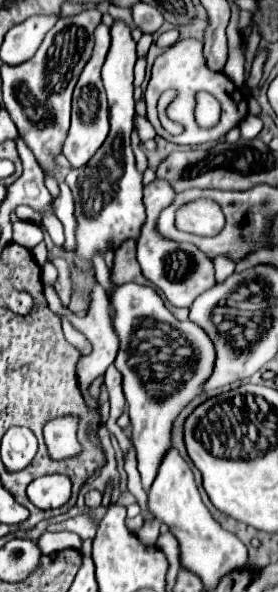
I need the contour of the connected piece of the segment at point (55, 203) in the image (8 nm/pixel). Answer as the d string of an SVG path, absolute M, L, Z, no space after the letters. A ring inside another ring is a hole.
M61 182L59 188L59 196L55 196L51 200L51 208L55 212L55 216L61 220L61 224L65 226L65 238L67 242L64 249L73 252L73 242L75 242L75 216L73 216L73 196L71 190L65 182Z

